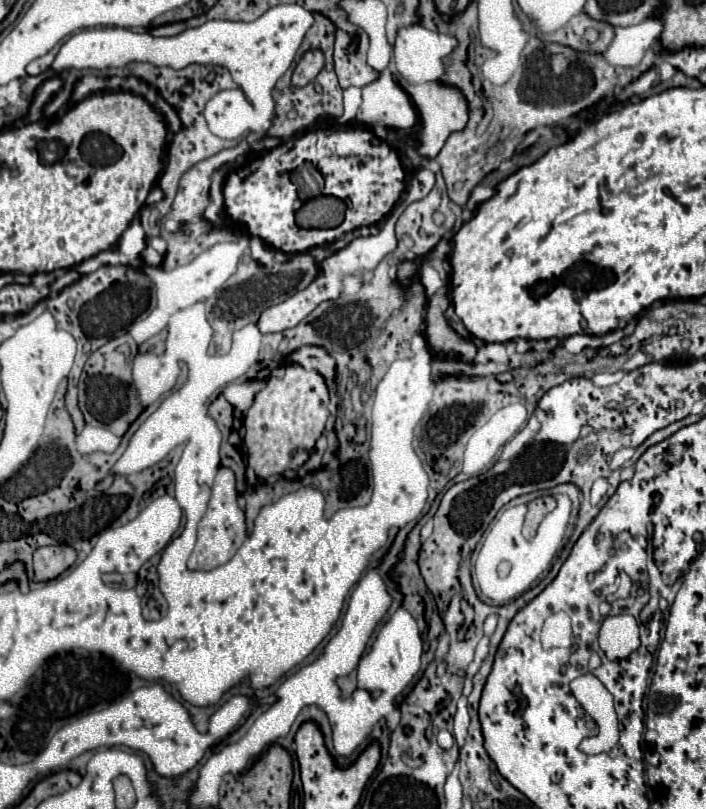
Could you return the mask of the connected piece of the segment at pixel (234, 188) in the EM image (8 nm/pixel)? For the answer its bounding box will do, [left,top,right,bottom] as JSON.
[224,140,342,254]

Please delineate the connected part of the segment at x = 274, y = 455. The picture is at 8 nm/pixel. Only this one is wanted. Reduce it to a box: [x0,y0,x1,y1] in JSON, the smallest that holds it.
[244,364,330,478]

